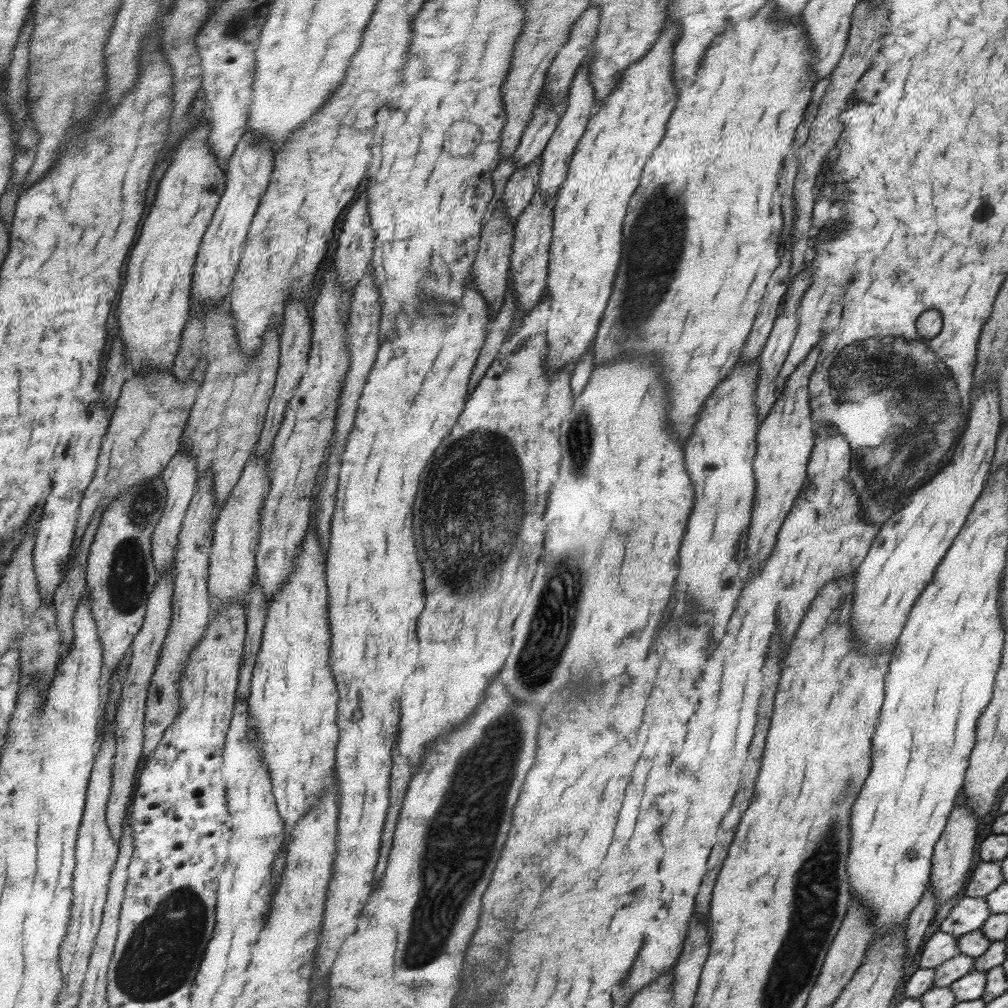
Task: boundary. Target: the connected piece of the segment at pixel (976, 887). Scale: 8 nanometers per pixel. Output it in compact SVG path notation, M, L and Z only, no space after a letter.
M980 861L970 874L970 882L966 884L964 894L972 898L982 898L998 888L1003 881L1004 875L999 862Z

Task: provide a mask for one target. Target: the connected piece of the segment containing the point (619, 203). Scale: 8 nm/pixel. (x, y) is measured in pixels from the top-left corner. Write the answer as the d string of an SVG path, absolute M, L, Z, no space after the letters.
M668 22L659 34L652 48L641 58L622 70L619 84L603 100L598 112L587 123L587 133L579 142L571 158L567 178L557 190L553 207L554 233L551 242L550 265L547 273L548 296L551 298L550 321L548 322L548 370L555 373L566 364L580 361L601 324L602 314L606 310L614 278L618 274L620 250L622 250L622 222L628 212L628 200L638 188L640 174L654 148L664 138L666 122L676 104L676 86L672 78L672 50L680 38L680 24Z

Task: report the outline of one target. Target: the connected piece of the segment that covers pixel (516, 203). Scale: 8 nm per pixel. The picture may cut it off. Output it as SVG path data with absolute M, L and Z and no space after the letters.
M541 155L526 168L515 170L506 183L502 202L507 208L507 215L514 222L535 197L540 182L540 165Z

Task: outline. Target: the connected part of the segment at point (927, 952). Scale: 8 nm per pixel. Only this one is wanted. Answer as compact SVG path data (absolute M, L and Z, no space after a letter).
M936 931L924 944L920 958L918 958L918 968L936 968L946 960L958 956L961 952L957 943L958 936Z

